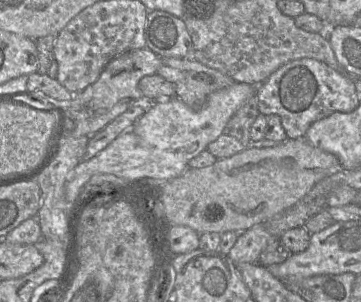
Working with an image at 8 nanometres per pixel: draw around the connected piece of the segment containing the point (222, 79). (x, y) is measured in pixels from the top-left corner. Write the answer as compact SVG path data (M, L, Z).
M162 58L157 74L174 83L175 96L194 110L200 109L214 91L235 83L230 76L186 58Z

